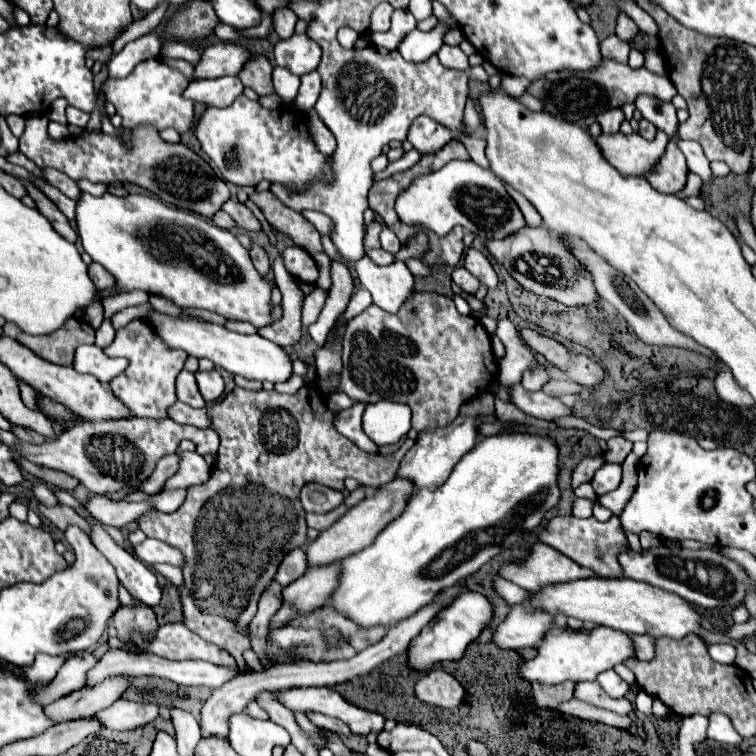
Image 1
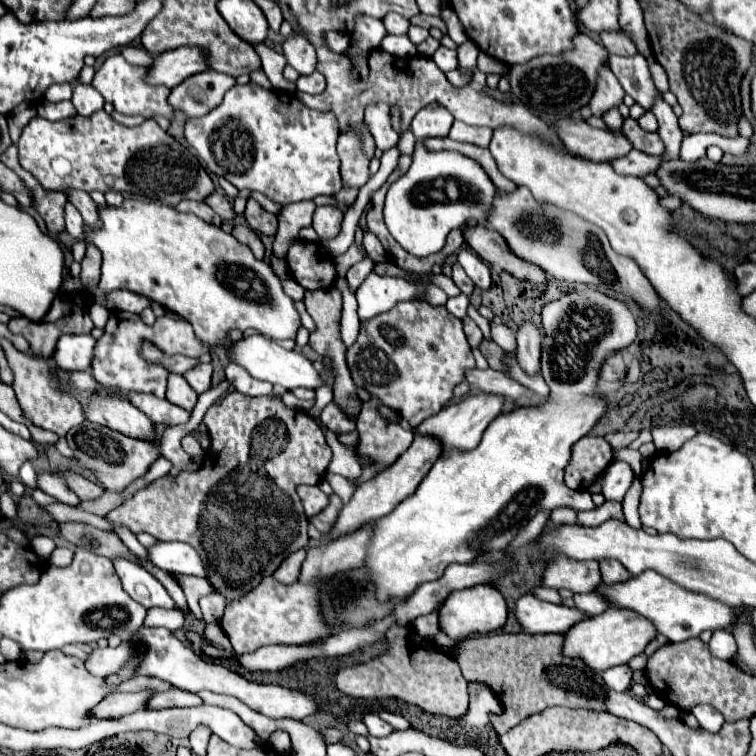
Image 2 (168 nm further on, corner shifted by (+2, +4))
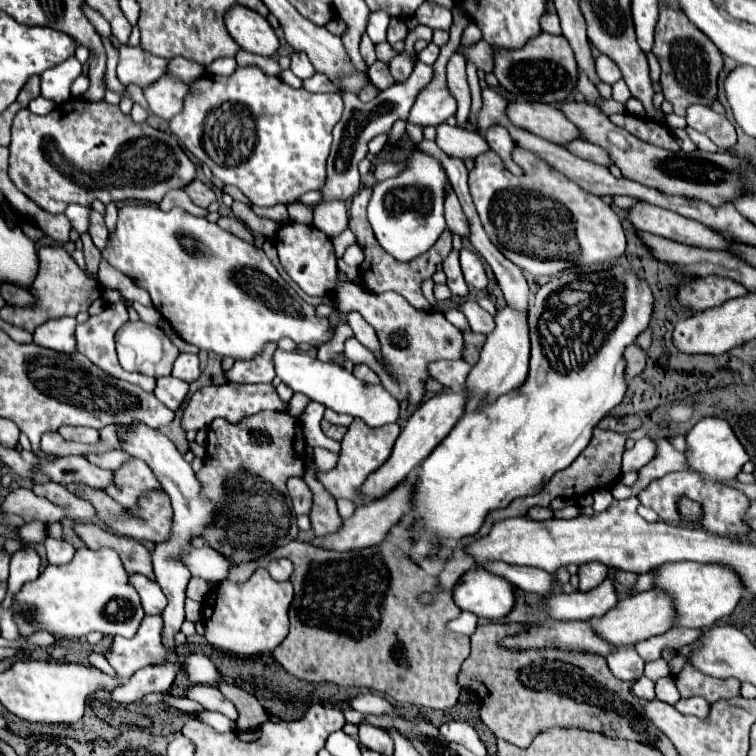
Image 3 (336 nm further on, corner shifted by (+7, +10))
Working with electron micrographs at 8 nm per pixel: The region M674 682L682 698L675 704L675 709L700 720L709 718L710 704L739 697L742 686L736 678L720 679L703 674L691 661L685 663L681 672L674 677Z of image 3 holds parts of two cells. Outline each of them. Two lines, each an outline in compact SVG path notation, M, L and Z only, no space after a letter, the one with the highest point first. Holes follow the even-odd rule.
M687 661L681 672L674 677L677 690L682 699L702 696L710 704L718 700L739 697L742 683L736 678L714 678L703 674L694 663Z
M692 696L687 699L681 699L675 704L675 709L681 714L691 715L697 717L700 720L709 718L710 715L710 703L702 698L702 696Z

